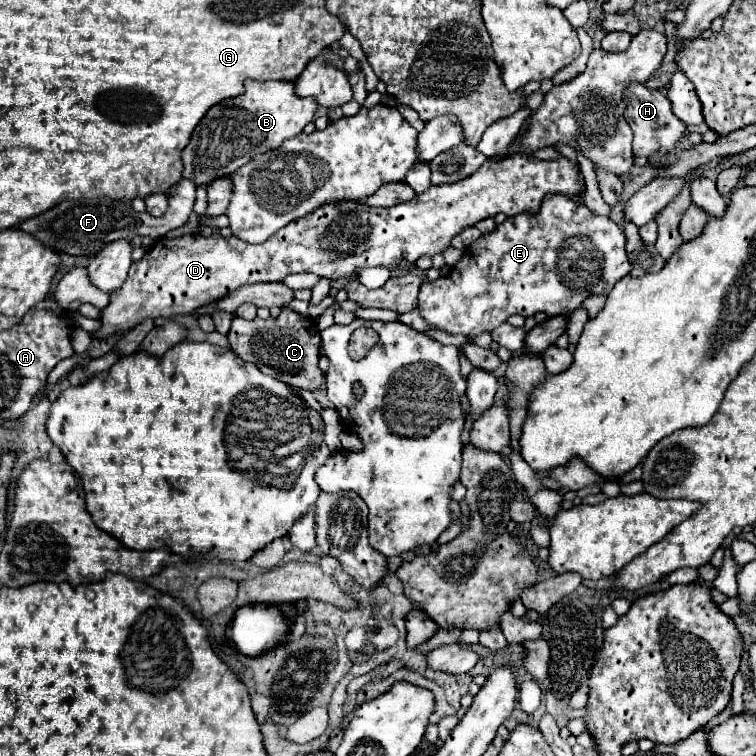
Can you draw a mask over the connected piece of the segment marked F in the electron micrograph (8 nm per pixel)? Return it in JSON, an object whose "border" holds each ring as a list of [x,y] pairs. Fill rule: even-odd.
{"border":[[[180,180],[170,192],[168,192],[168,212],[160,218],[150,216],[148,212],[134,212],[130,202],[120,202],[112,198],[96,198],[96,200],[66,200],[48,212],[42,212],[30,220],[24,220],[16,228],[20,228],[26,234],[32,234],[40,244],[70,256],[94,256],[98,254],[106,244],[116,240],[132,240],[134,236],[150,236],[154,240],[164,238],[166,232],[180,228],[186,224],[188,216],[192,214],[196,198],[196,184],[188,184],[188,180]]]}

